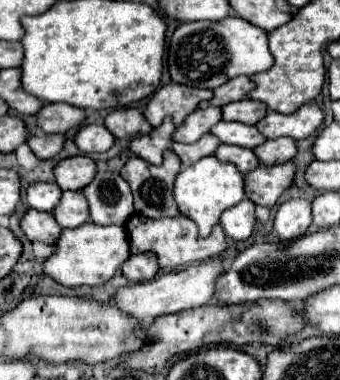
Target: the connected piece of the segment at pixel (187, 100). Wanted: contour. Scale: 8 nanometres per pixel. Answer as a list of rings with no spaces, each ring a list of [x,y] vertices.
[[[169,83],[153,93],[143,115],[153,127],[159,127],[165,117],[171,117],[173,125],[179,127],[183,123],[183,119],[197,109],[199,101],[205,101],[211,97],[213,97],[213,93],[207,89]]]

